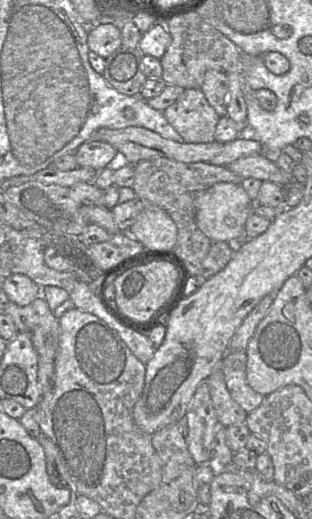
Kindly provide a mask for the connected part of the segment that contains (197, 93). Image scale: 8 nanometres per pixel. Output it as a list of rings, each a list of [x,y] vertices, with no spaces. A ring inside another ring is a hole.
[[[184,89],[163,113],[184,143],[208,143],[215,140],[220,116],[200,89]]]

